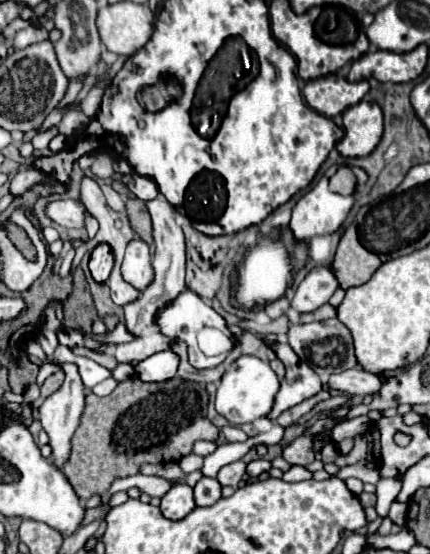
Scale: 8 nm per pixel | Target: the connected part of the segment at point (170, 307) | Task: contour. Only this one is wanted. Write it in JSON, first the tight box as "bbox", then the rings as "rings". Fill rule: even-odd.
{"bbox":[157,289,231,369],"rings":[[[185,289],[181,295],[177,295],[177,299],[173,299],[173,303],[165,303],[165,307],[161,307],[161,311],[157,311],[157,323],[159,331],[169,337],[169,339],[181,339],[187,343],[189,347],[189,363],[195,367],[195,369],[209,369],[209,367],[217,367],[225,357],[227,353],[221,353],[217,357],[207,357],[201,353],[201,349],[197,347],[197,333],[203,329],[203,327],[215,327],[219,331],[223,331],[227,337],[231,337],[229,329],[225,327],[225,321],[219,313],[215,313],[197,293]]]}

